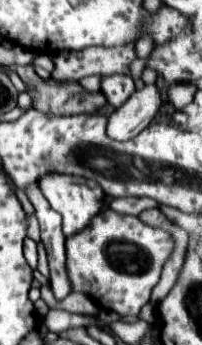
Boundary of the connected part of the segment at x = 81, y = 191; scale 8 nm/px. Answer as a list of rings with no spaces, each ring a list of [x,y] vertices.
[[[51,173],[49,177],[41,177],[39,189],[43,197],[49,201],[51,209],[55,209],[63,217],[63,235],[73,237],[75,233],[87,229],[93,217],[101,211],[105,193],[101,187],[89,187],[93,181],[85,181],[83,177],[65,177]]]

